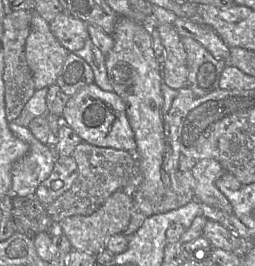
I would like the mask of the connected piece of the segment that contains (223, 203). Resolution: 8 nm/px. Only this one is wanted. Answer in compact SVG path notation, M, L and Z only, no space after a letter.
M202 159L192 169L195 198L200 204L234 214L231 203L216 186L225 170L215 159Z

